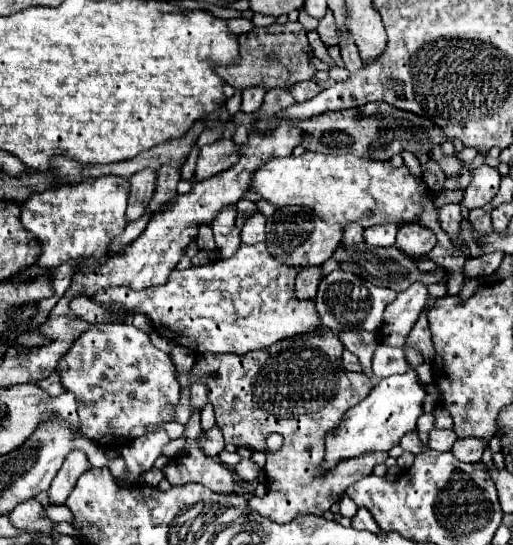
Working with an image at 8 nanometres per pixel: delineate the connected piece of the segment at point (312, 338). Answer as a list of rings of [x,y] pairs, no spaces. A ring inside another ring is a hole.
[[[325,330],[321,334],[301,334],[287,338],[271,348],[249,351],[243,356],[234,353],[204,352],[197,356],[188,373],[177,372],[181,390],[191,387],[192,374],[208,374],[207,398],[215,410],[217,426],[227,444],[251,446],[267,454],[267,494],[249,500],[249,506],[273,522],[291,522],[293,518],[315,514],[323,516],[331,504],[339,502],[347,486],[369,476],[373,466],[387,460],[387,452],[365,454],[339,462],[327,476],[319,476],[321,460],[325,456],[325,436],[331,426],[341,422],[345,410],[361,402],[377,384],[365,378],[363,390],[355,386],[355,376],[349,374],[341,362],[341,340]],[[281,434],[283,446],[277,452],[267,452],[267,436]]]

